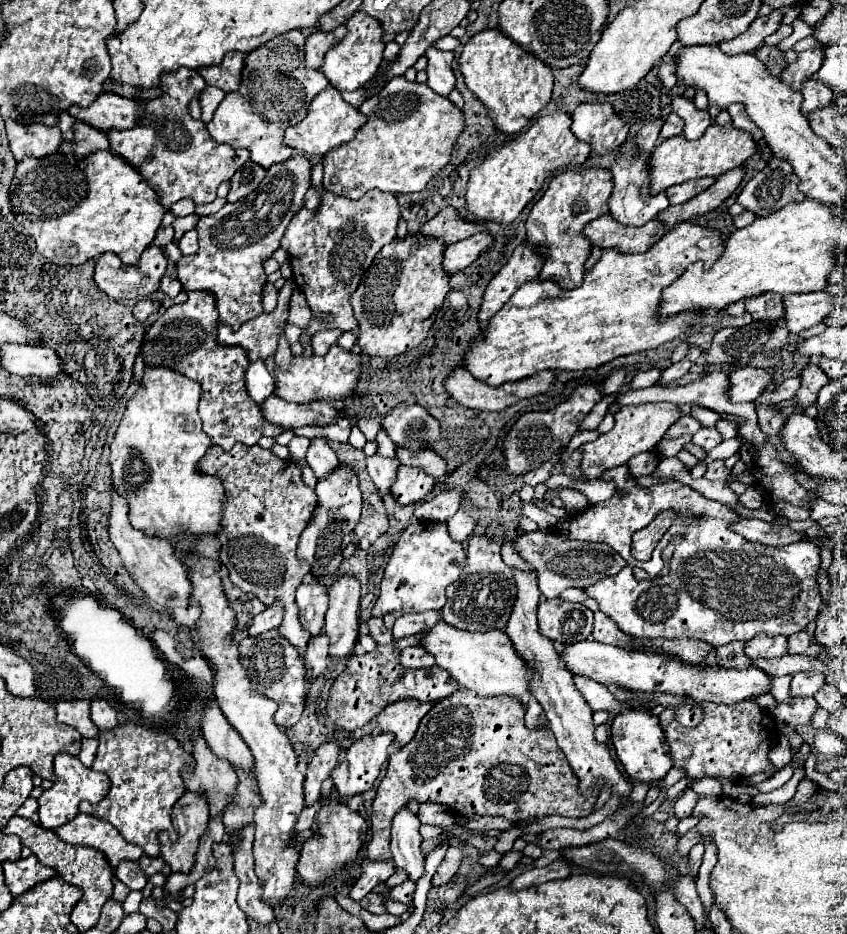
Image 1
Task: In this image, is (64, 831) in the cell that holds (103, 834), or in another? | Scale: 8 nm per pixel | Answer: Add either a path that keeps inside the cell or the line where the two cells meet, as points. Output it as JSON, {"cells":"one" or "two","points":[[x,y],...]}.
{"cells":"one","points":[[80,833]]}

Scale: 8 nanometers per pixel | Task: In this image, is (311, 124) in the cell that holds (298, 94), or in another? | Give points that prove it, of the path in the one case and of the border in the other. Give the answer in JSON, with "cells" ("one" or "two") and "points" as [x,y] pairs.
{"cells":"two","points":[[296,151],[283,144],[284,133],[289,126],[303,120],[315,96],[318,96],[330,85]]}

